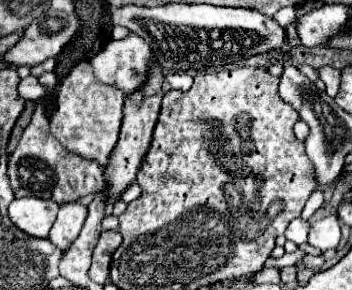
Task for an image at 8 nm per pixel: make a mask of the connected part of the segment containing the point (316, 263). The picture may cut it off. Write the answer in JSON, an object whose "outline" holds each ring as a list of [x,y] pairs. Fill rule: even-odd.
{"outline":[[[305,255],[303,259],[299,259],[299,261],[297,261],[297,265],[295,265],[295,267],[297,267],[297,269],[315,269],[315,271],[317,271],[323,263],[325,263],[323,255],[317,255],[317,257]]]}

